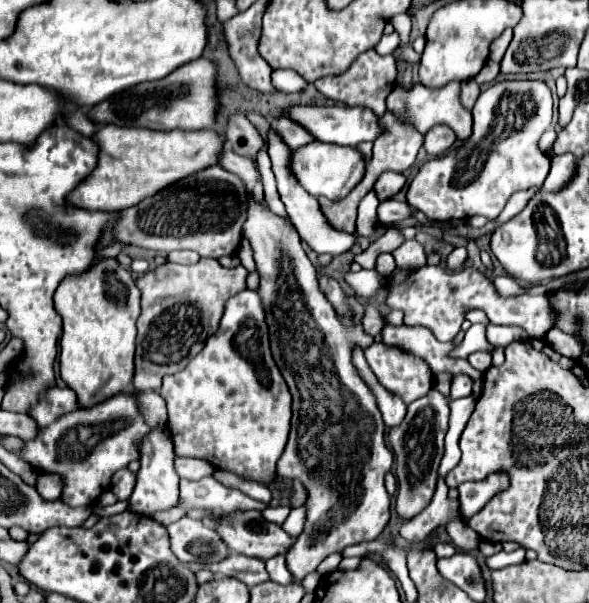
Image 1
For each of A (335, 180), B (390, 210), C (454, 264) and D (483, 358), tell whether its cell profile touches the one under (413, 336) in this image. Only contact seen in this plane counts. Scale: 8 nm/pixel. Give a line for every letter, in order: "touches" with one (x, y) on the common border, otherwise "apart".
A: apart
B: apart
C: apart
D: touches (474, 366)

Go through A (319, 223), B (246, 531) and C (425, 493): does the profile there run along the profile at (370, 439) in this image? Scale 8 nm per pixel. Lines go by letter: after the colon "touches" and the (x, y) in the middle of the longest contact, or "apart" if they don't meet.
A: touches (296, 231)
B: touches (290, 546)
C: touches (391, 450)

